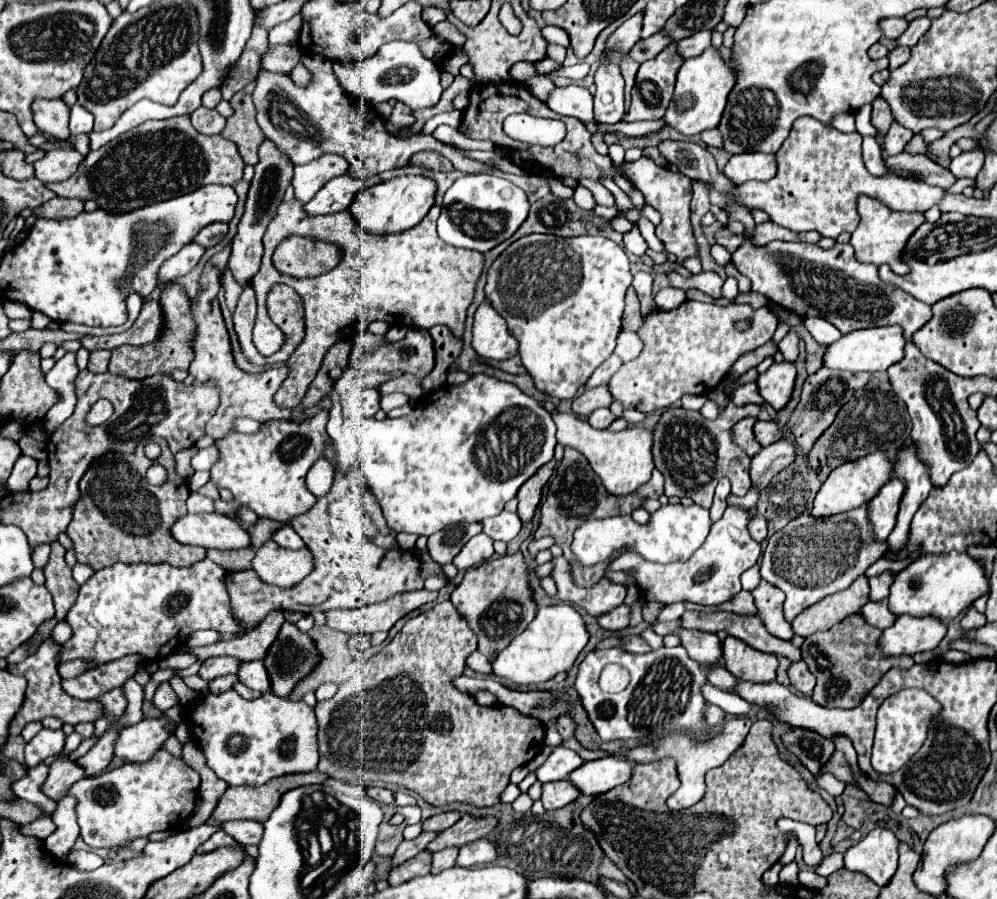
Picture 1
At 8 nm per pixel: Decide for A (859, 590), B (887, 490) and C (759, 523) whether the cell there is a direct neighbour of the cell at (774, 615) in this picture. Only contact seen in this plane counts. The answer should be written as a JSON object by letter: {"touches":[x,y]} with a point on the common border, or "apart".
{"A":{"touches":[792,628]},"B":"apart","C":"apart"}

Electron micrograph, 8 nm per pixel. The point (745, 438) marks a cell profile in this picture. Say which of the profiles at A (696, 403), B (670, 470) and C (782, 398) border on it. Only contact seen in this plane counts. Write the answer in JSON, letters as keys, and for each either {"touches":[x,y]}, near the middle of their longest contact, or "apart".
{"A":"apart","B":{"touches":[734,439]},"C":"apart"}

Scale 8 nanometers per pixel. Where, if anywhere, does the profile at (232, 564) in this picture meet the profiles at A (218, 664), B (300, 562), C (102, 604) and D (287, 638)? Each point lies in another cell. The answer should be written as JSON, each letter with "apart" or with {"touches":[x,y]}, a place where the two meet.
{"A":"apart","B":{"touches":[253,558]},"C":{"touches":[217,564]},"D":"apart"}

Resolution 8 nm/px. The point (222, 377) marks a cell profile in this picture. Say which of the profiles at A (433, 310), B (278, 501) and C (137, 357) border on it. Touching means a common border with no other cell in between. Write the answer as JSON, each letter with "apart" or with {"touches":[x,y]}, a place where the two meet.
{"A":{"touches":[279,388]},"B":{"touches":[283,419]},"C":{"touches":[195,333]}}

